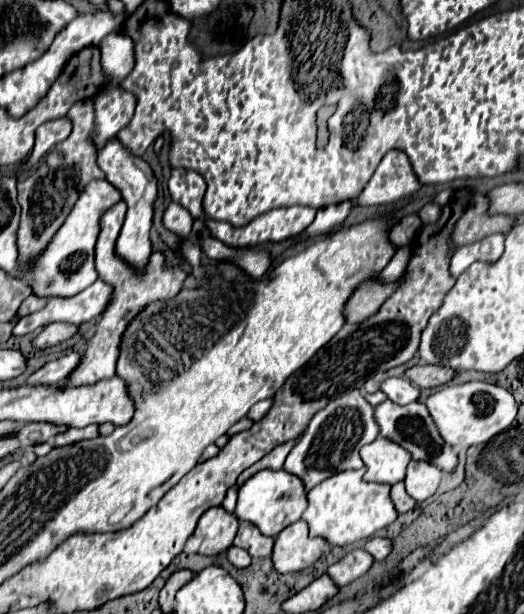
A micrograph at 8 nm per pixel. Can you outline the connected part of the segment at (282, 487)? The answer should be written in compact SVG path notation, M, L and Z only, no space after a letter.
M261 470L239 488L235 514L239 522L251 522L259 528L259 532L263 532L263 536L275 538L283 528L301 520L305 508L307 496L303 490L303 482L297 476L287 474L285 470Z

